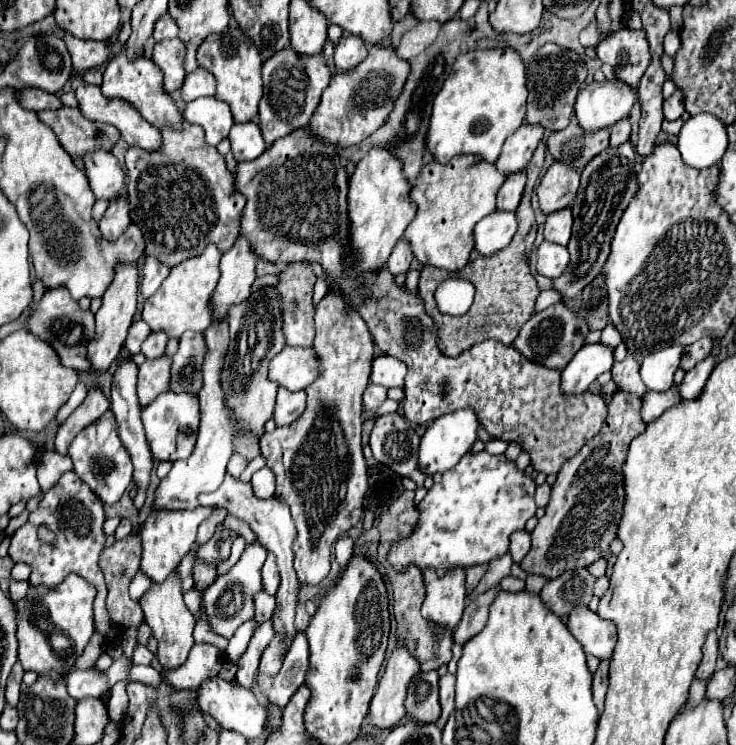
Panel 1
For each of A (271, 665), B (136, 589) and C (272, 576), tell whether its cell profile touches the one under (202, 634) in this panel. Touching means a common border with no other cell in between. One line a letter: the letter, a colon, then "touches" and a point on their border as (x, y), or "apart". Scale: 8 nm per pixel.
A: apart
B: apart
C: apart

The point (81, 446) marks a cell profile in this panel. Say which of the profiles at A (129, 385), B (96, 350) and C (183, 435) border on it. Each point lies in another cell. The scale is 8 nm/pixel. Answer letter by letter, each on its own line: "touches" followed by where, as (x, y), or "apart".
A: touches (122, 442)
B: apart
C: apart

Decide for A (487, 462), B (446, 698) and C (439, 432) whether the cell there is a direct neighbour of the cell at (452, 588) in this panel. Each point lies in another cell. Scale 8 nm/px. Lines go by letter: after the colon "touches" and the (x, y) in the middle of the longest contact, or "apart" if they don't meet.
A: touches (443, 572)
B: apart
C: apart

